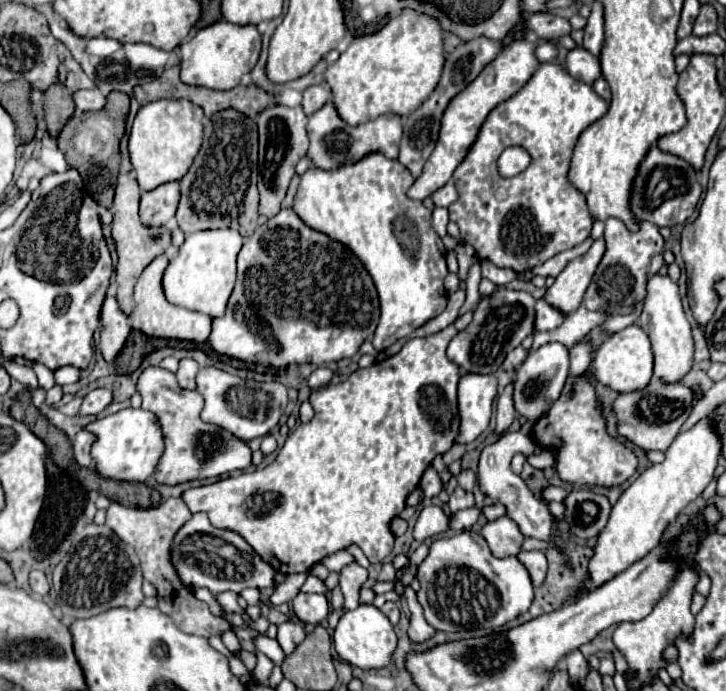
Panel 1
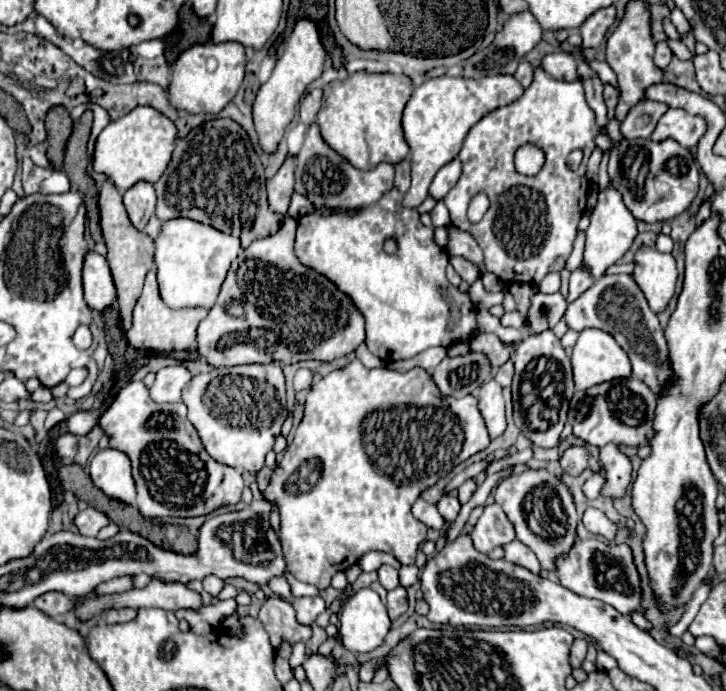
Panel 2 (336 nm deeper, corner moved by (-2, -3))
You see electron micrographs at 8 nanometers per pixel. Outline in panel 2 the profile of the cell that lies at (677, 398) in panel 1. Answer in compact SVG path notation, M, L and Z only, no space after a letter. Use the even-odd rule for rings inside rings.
M638 378L628 380L610 380L594 388L576 392L570 400L568 422L574 428L574 436L582 442L602 448L608 442L626 444L638 448L648 444L654 438L654 416L656 416L656 394L642 384Z

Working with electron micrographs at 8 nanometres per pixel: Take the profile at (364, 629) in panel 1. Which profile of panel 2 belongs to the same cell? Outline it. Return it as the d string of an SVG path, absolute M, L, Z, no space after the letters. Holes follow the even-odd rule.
M372 588L352 594L340 614L342 644L350 652L366 654L384 644L390 630L390 618L380 596Z

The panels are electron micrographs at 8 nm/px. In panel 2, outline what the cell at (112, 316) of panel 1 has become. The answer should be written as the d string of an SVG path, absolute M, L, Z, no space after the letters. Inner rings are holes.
M94 250L84 260L84 300L96 312L104 312L116 300L116 286L108 262Z

